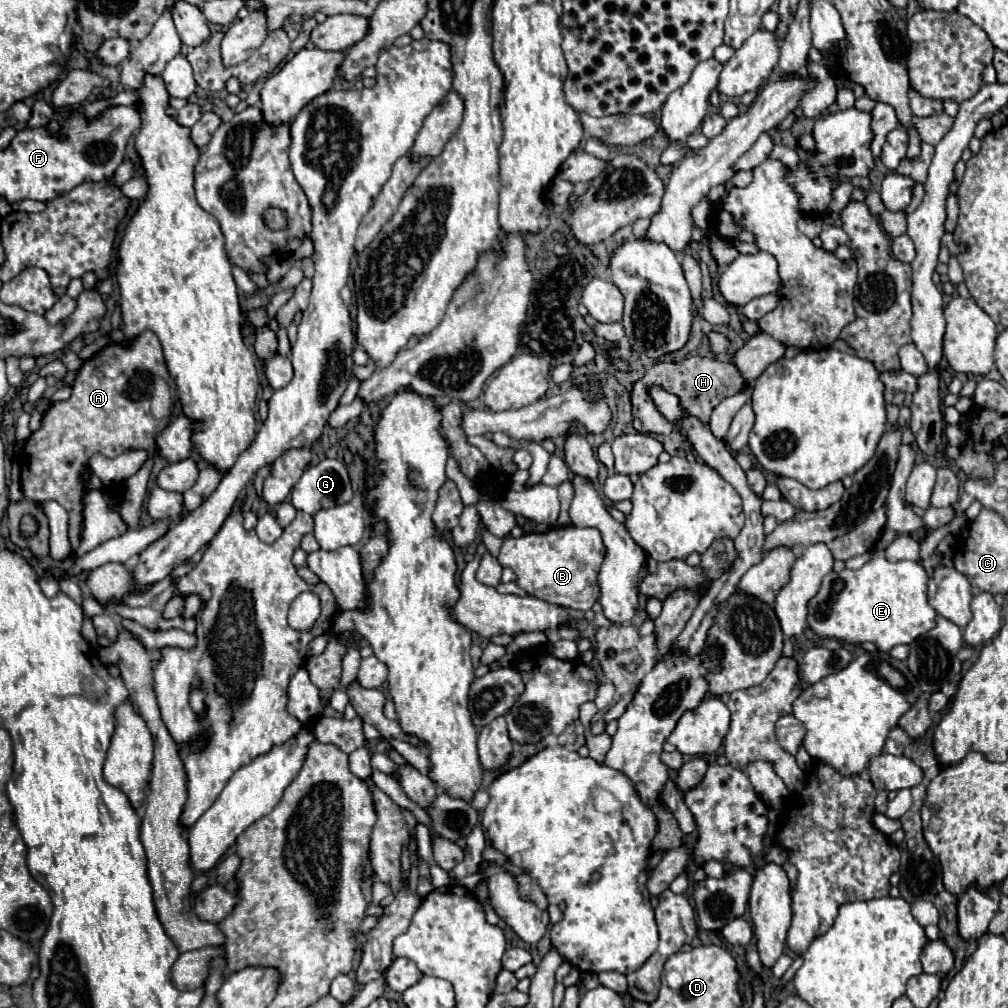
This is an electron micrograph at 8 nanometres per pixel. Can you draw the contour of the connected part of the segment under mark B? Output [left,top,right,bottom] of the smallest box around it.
[498,526,604,610]

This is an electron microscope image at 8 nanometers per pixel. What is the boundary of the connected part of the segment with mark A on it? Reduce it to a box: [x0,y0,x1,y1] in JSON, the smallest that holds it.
[8,330,176,556]

